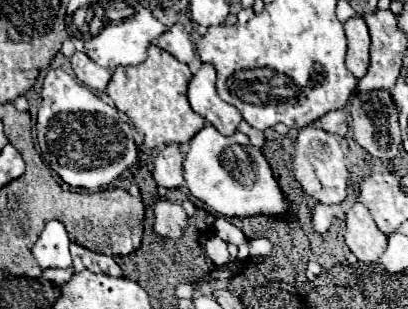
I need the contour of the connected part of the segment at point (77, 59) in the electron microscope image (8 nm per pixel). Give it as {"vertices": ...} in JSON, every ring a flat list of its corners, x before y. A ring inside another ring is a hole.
{"vertices":[[75,52,73,58,71,58,71,62,73,62,73,72,75,72,75,76,77,76,85,86,89,86,89,88,93,88,93,90,99,90,99,92,103,92,103,90,107,88,107,84,109,84,109,80,111,80,111,70,95,64,95,62,93,62,89,56,85,56,83,52]]}

